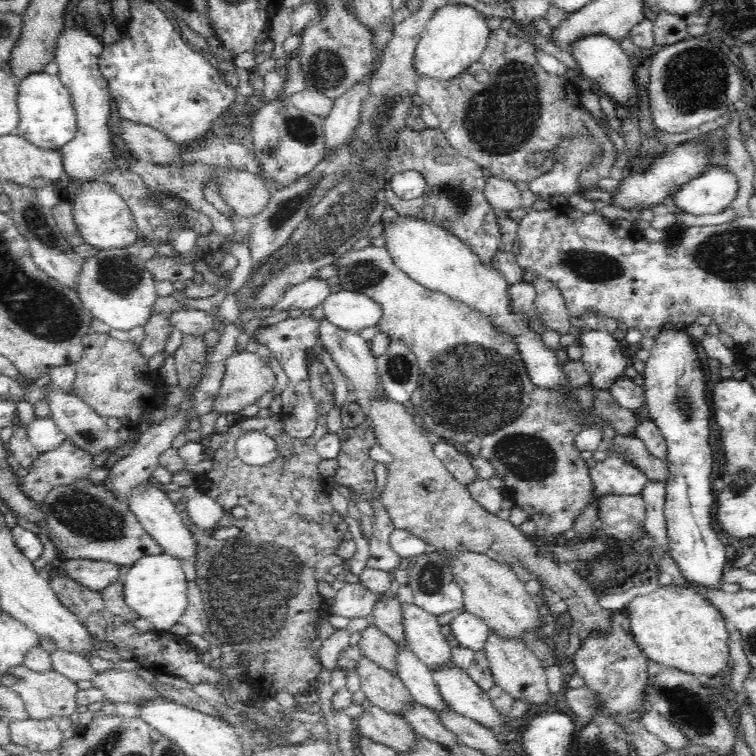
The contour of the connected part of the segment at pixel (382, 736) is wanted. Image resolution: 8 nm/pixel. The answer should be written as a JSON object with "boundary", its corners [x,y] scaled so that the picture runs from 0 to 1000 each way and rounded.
{"boundary":[[[487,923],[479,934],[481,939],[470,956],[476,971],[524,995],[537,995],[548,989],[550,971],[532,944],[511,940],[495,933]]]}

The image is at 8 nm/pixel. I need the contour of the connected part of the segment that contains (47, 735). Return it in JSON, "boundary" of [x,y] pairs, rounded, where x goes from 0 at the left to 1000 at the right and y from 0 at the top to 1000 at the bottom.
{"boundary":[[[21,948],[12,955],[15,983],[34,988],[40,993],[71,992],[85,979],[82,962],[83,959],[71,950],[50,952],[45,948]]]}

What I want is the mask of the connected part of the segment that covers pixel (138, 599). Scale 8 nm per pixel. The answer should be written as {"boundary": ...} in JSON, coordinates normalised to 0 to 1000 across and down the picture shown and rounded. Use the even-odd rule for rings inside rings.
{"boundary":[[[209,733],[204,735],[189,735],[183,739],[172,751],[164,755],[163,759],[163,788],[167,800],[183,813],[196,819],[204,831],[216,835],[225,835],[230,825],[235,825],[246,802],[249,799],[247,788],[247,767],[245,758],[239,750],[239,745],[234,738],[222,733]]]}

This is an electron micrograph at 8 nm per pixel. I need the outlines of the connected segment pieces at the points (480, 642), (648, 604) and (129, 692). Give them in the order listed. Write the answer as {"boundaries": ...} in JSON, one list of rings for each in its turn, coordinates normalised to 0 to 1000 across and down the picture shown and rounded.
{"boundaries":[[[[611,810],[595,820],[597,837],[607,854],[632,862],[639,860],[646,828],[622,810]]],[[[889,774],[839,788],[825,803],[832,835],[845,857],[862,876],[914,893],[937,896],[966,885],[960,819],[931,788],[913,776]]],[[[157,884],[127,888],[118,899],[151,930],[181,931],[188,922],[213,922],[183,892]]]]}

